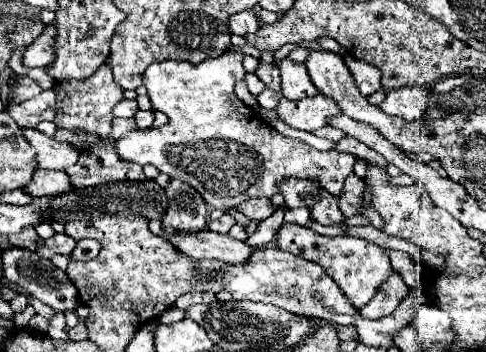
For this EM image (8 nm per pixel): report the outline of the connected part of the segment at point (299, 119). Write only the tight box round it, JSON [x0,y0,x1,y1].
[276,95,340,131]

